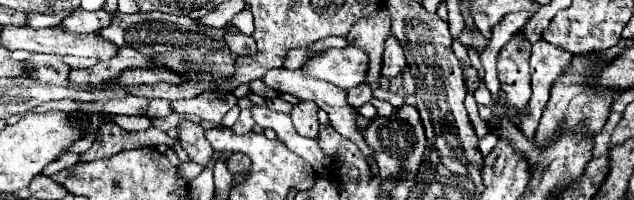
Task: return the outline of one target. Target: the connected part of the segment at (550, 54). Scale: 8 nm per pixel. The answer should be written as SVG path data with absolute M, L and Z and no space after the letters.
M536 41L532 45L530 55L530 73L532 73L532 97L528 103L528 113L522 117L522 133L530 139L534 137L534 129L538 127L538 117L550 99L550 89L562 71L570 67L572 53L550 45L548 41Z

